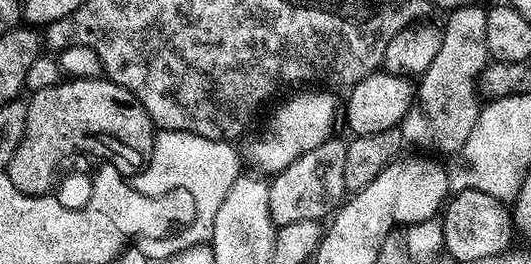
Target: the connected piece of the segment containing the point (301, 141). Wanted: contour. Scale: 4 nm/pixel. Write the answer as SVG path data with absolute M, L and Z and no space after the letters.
M295 94L275 110L263 142L251 142L247 146L247 158L267 176L274 176L284 170L297 156L317 148L324 140L332 137L335 126L335 98L331 94Z

